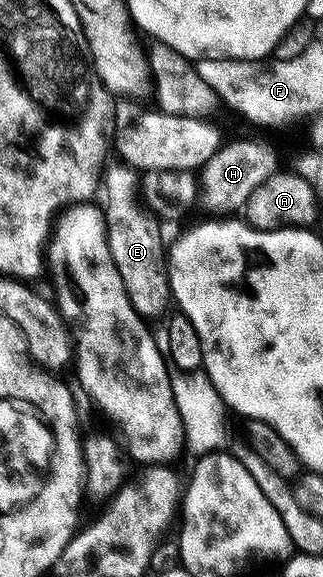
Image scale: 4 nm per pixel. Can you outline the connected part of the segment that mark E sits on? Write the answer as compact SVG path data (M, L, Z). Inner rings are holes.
M116 164L116 167L105 171L102 182L102 190L106 192L104 219L111 259L114 260L114 268L118 268L118 276L122 276L122 284L126 284L126 296L130 296L130 304L134 304L141 318L153 320L169 309L172 286L168 282L159 219L142 207L137 178L137 173L123 164Z

